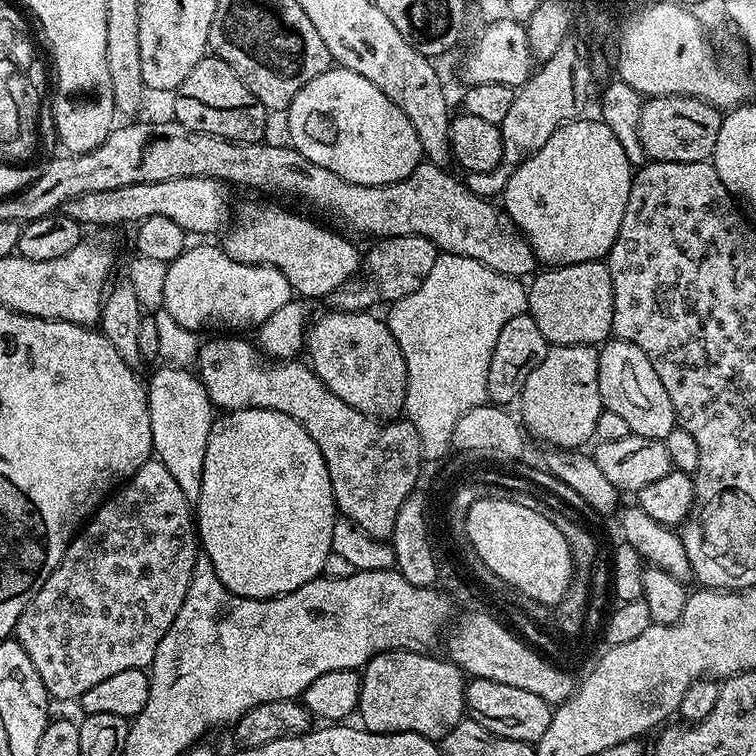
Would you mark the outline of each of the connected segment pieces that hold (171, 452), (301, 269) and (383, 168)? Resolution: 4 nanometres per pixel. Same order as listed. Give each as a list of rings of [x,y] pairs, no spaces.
[[[161,367],[146,384],[152,451],[155,459],[170,470],[188,503],[195,506],[200,502],[202,466],[206,462],[206,442],[210,442],[214,409],[206,394],[206,386],[202,386],[195,371],[187,367]]]
[[[244,204],[237,212],[235,209],[234,214],[235,219],[223,233],[225,254],[236,262],[265,264],[282,270],[297,297],[309,296],[312,300],[331,297],[357,275],[355,272],[360,266],[362,268],[362,252],[347,240],[347,235],[339,231],[331,232],[304,216],[274,208],[270,204]]]
[[[333,66],[318,74],[318,78],[306,82],[306,86],[294,94],[294,102],[286,110],[287,116],[291,147],[296,148],[302,158],[310,158],[310,162],[334,170],[334,174],[346,178],[346,182],[362,186],[398,182],[422,163],[422,142],[418,142],[410,118],[406,118],[406,114],[402,114],[402,110],[398,110],[398,106],[394,106],[378,86],[374,86],[374,82],[362,78],[362,74],[354,74],[354,70]]]

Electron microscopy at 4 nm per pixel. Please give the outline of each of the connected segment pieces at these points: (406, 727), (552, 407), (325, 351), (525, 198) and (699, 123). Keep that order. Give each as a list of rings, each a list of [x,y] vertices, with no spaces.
[[[397,650],[381,652],[369,664],[365,664],[360,678],[360,706],[358,709],[359,723],[370,732],[413,732],[424,736],[427,740],[438,742],[460,720],[465,719],[464,689],[465,673],[461,672],[451,660],[441,658],[435,660],[432,654]]]
[[[557,344],[549,347],[546,358],[530,370],[530,378],[526,378],[526,386],[522,386],[518,401],[519,419],[523,427],[531,430],[548,444],[559,448],[580,448],[588,439],[596,435],[596,423],[602,411],[598,394],[598,352],[587,344]]]
[[[329,310],[325,316],[320,316],[307,325],[306,357],[317,378],[346,406],[354,406],[362,414],[372,416],[376,420],[394,420],[404,411],[406,402],[406,360],[394,334],[389,330],[387,323],[376,316],[371,316],[371,311],[346,312]]]
[[[577,118],[569,120],[567,124],[563,124],[557,132],[550,134],[550,142],[546,142],[546,146],[542,146],[542,150],[538,150],[533,156],[527,156],[521,164],[515,165],[502,193],[504,211],[516,223],[520,233],[528,239],[537,261],[544,266],[581,264],[591,260],[603,261],[607,257],[608,251],[614,246],[614,238],[618,238],[618,230],[622,226],[622,214],[626,214],[626,202],[630,198],[634,166],[626,158],[626,150],[622,150],[622,142],[618,142],[618,138],[614,134],[614,130],[610,130],[610,126],[606,126],[604,121],[599,118],[593,118],[593,120],[584,119]]]
[[[654,96],[643,101],[638,111],[638,138],[649,161],[702,162],[711,161],[718,142],[722,119],[721,109],[693,96]]]

